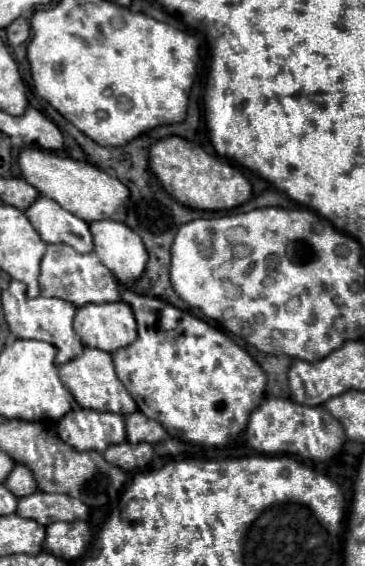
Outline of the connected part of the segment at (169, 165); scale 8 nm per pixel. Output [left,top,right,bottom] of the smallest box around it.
[149,136,252,210]

